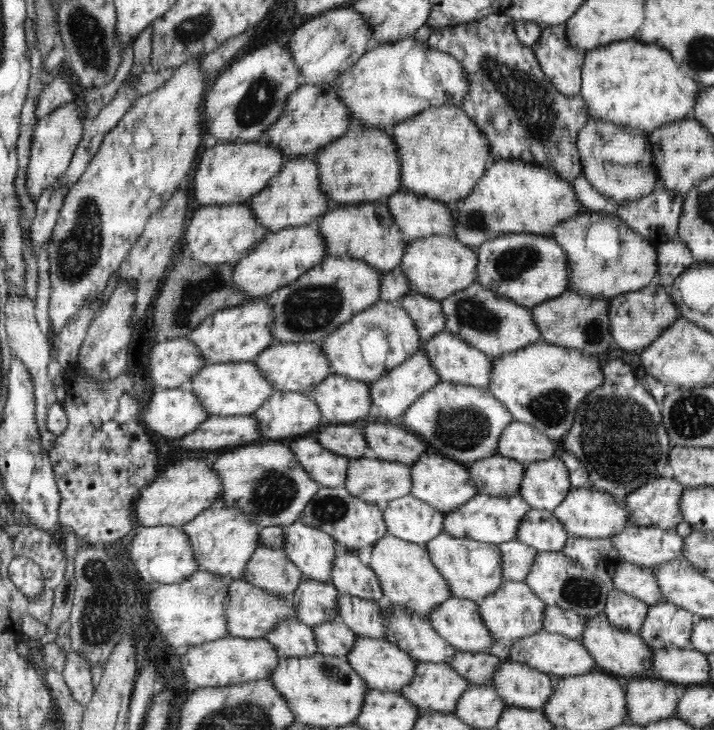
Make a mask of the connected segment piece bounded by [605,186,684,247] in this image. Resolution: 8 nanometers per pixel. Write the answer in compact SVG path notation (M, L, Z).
M661 186L655 188L652 194L628 202L617 202L608 199L607 212L618 217L619 221L624 222L628 228L637 232L654 247L662 243L667 243L678 239L679 218L682 214L683 197L674 191L668 191Z

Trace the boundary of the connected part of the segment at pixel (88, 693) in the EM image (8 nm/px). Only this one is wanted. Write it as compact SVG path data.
M74 651L66 653L66 666L61 674L72 690L72 699L84 708L91 702L95 692L91 671L92 667L84 657L78 656Z

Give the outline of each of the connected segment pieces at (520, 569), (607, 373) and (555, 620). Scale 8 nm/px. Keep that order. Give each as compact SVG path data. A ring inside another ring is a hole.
M517 538L499 545L499 551L504 580L524 581L538 551L522 544Z
M610 360L601 364L604 382L591 390L579 403L575 410L572 428L562 438L562 446L566 452L572 453L586 467L589 474L589 486L600 492L611 494L618 502L633 490L644 486L647 482L660 477L669 459L669 437L661 419L660 408L654 397L638 378L632 368L620 360Z
M556 605L544 607L542 626L544 631L557 633L570 639L580 640L588 617L572 610L563 610Z

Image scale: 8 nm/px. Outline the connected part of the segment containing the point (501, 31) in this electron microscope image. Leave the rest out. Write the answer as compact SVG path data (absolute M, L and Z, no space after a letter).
M502 13L489 14L477 21L435 29L426 43L432 50L450 54L463 66L467 93L460 107L485 134L493 160L512 159L525 164L544 166L568 182L582 175L577 134L590 120L587 106L580 94L567 98L549 84L538 64L533 47L523 45L516 36L514 19Z

